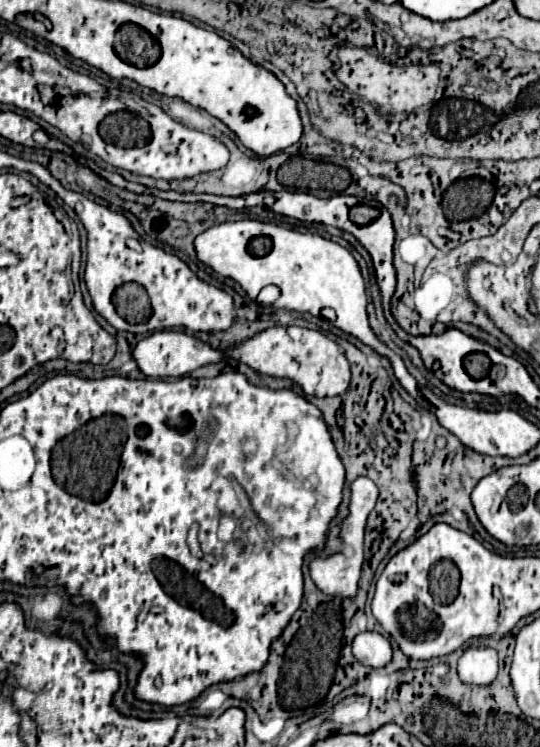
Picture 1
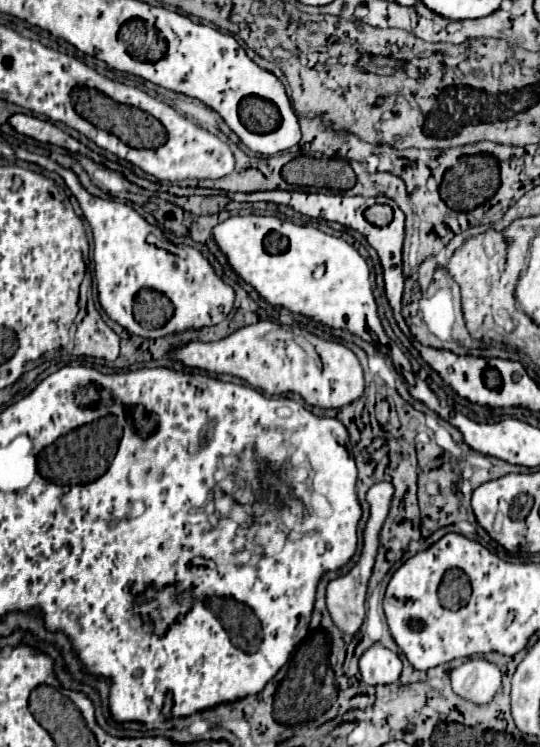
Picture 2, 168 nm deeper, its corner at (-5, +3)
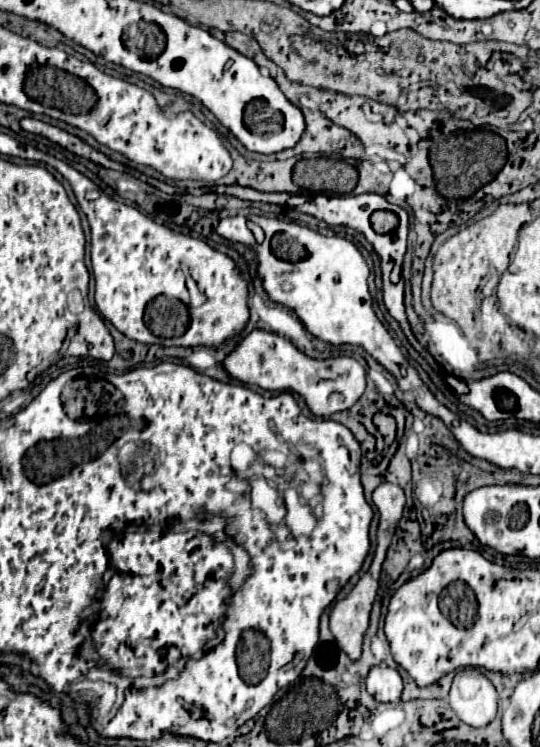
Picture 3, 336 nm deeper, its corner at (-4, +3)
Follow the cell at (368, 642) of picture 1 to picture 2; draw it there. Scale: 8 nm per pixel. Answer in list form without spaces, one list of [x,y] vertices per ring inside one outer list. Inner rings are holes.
[[[384,646],[368,648],[360,658],[362,680],[370,686],[394,684],[400,678],[400,672],[402,672],[402,660],[398,658],[398,654],[390,652]]]

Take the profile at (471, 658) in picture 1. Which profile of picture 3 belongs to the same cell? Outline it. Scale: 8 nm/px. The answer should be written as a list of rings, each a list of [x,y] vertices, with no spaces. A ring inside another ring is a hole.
[[[461,668],[449,690],[449,704],[469,726],[485,726],[497,712],[497,690],[479,668]]]

